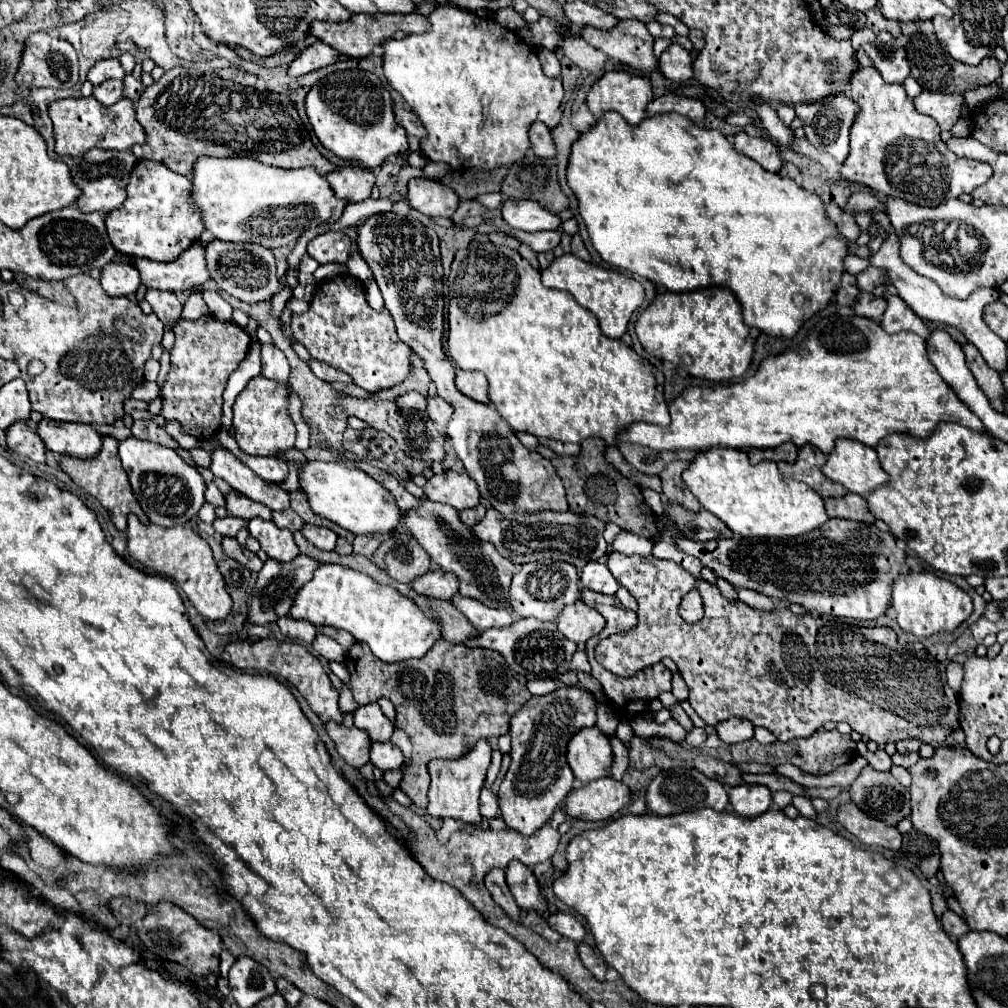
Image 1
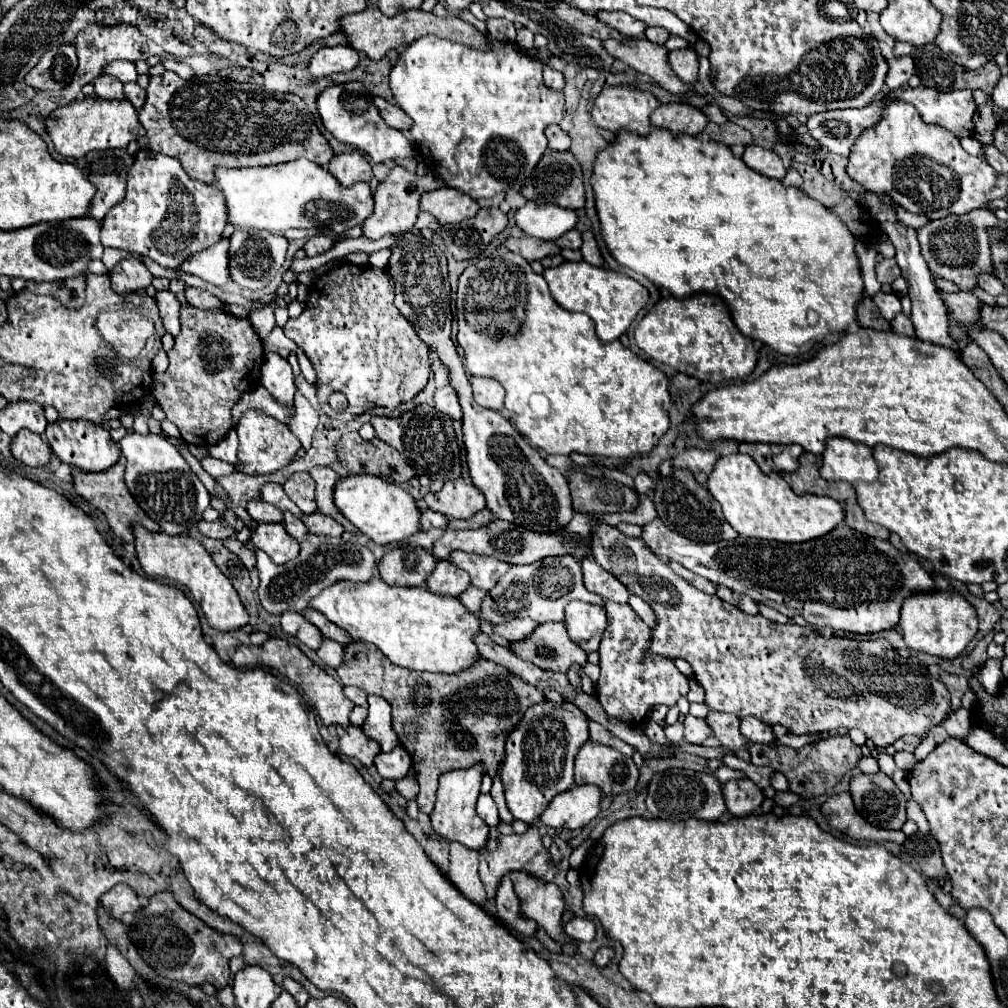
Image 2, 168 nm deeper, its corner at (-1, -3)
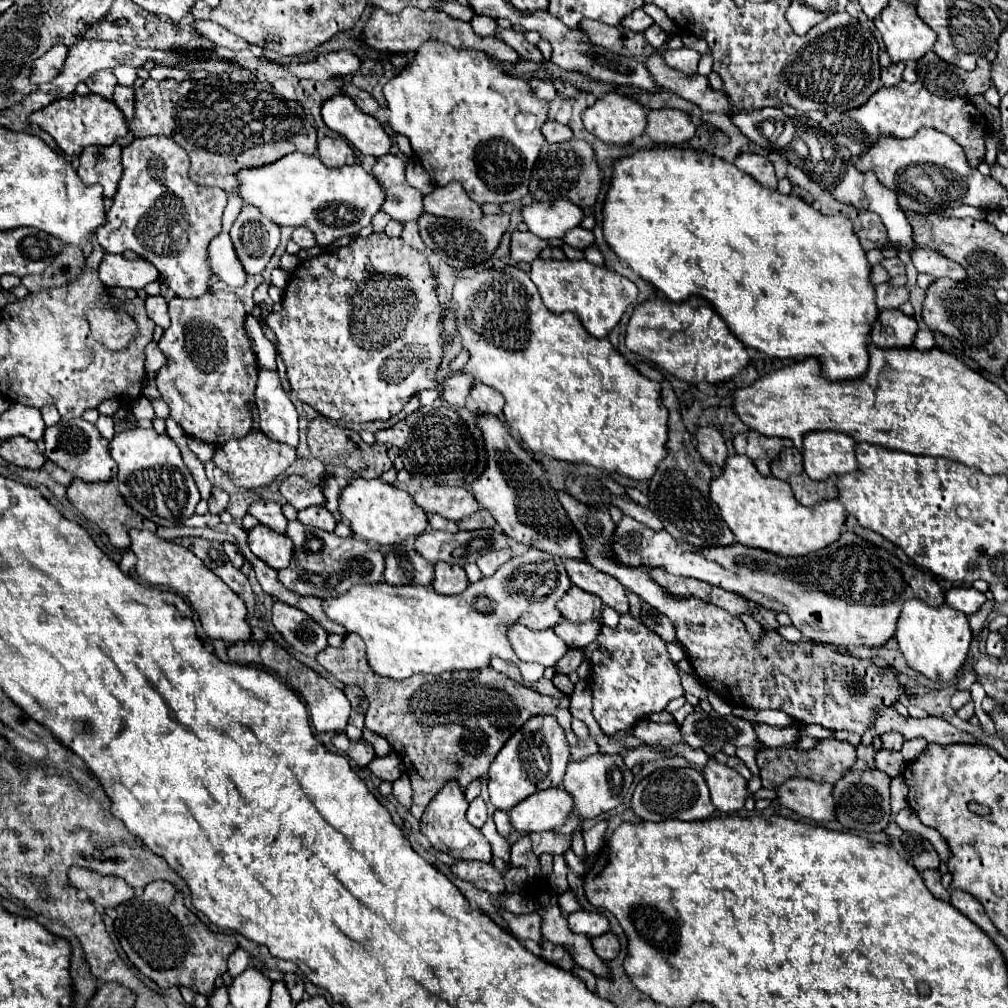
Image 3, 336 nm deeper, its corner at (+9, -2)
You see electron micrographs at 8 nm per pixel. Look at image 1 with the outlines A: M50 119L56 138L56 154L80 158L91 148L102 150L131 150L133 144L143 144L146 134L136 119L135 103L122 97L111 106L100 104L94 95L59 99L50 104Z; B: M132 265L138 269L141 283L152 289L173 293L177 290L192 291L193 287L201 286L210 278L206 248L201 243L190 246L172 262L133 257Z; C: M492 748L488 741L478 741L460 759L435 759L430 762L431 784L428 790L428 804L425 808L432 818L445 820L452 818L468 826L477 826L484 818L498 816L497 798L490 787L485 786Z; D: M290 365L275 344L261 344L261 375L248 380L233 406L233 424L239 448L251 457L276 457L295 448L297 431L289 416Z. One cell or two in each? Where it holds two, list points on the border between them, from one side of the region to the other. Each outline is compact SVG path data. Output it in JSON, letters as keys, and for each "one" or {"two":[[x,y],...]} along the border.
{"A":"one","B":"one","C":{"two":[[484,784],[478,796],[479,812],[482,817]]},"D":{"two":[[261,376],[280,384],[288,385]]}}

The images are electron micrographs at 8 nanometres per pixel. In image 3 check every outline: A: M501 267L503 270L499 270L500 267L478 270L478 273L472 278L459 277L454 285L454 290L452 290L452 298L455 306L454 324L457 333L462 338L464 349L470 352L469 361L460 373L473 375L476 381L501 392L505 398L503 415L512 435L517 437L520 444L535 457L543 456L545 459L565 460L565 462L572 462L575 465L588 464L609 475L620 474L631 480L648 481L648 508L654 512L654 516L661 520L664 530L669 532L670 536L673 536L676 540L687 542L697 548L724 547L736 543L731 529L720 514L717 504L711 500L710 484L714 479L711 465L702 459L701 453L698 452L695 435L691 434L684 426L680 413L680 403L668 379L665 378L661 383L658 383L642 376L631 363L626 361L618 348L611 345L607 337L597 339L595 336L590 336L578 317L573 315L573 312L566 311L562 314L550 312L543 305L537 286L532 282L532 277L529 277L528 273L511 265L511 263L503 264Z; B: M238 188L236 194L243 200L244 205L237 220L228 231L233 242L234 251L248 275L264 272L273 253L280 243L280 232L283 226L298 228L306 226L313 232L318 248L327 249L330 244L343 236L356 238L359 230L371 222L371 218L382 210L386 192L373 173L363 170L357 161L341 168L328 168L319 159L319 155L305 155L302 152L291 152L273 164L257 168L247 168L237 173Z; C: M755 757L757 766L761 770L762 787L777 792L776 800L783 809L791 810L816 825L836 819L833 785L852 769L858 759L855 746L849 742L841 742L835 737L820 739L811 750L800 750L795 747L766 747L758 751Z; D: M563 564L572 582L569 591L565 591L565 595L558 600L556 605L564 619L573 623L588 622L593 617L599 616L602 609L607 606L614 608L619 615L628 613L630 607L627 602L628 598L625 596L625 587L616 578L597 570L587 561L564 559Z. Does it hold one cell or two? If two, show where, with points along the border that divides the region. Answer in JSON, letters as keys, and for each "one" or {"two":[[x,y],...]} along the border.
{"A":{"two":[[660,383],[659,397],[661,404],[667,410],[667,451],[648,481]]},"B":{"two":[[244,204],[252,204],[280,227]]},"C":{"two":[[832,785],[827,782],[793,776],[774,789]]},"D":{"two":[[572,585],[577,585],[586,591],[592,592],[600,599],[604,606]]}}

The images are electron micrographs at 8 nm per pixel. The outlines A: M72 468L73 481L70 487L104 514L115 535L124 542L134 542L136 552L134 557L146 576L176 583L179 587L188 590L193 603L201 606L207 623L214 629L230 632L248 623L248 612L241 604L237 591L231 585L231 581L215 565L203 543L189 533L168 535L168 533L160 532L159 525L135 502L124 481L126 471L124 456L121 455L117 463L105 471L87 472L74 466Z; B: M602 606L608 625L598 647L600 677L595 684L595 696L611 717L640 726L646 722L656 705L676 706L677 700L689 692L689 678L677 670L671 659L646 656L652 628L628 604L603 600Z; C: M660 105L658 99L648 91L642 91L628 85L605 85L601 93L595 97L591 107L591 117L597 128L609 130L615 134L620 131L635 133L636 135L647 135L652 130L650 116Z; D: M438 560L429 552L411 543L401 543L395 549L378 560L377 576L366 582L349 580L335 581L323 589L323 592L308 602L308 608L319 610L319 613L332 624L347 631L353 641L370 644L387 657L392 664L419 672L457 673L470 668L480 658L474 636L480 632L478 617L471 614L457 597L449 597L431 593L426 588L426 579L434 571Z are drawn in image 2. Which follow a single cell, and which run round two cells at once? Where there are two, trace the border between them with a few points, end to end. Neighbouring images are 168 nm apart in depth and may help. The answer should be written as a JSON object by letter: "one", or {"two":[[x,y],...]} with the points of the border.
{"A":{"two":[[159,532],[151,531],[137,522],[132,527],[134,541]]},"B":"one","C":"one","D":{"two":[[377,575],[392,585],[424,586]]}}

